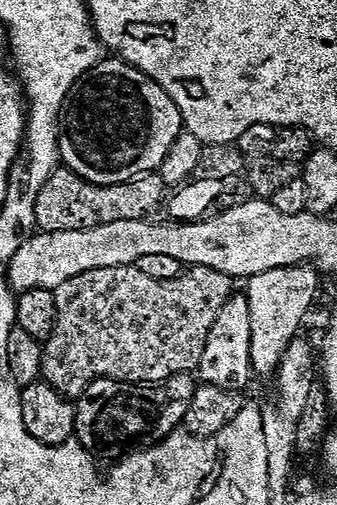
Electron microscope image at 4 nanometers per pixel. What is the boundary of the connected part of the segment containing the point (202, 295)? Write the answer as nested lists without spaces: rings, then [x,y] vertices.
[[[143,267],[111,268],[82,274],[68,280],[56,289],[58,302],[58,332],[67,328],[108,328],[108,352],[116,348],[116,376],[124,376],[124,364],[128,364],[128,384],[133,386],[162,386],[175,376],[195,373],[205,363],[203,351],[214,329],[215,320],[234,295],[233,277],[209,268],[192,268],[189,276],[181,280],[168,280],[163,284],[143,272]]]

